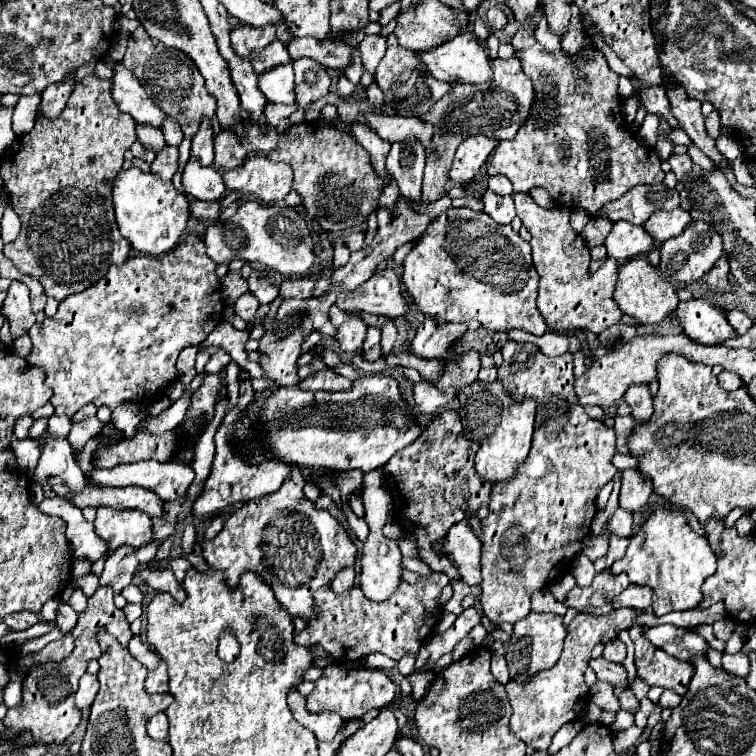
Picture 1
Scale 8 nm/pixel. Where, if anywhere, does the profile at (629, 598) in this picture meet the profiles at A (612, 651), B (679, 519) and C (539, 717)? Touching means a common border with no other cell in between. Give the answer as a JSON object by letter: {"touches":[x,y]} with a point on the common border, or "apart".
{"A":"apart","B":{"touches":[651,592]},"C":{"touches":[626,606]}}

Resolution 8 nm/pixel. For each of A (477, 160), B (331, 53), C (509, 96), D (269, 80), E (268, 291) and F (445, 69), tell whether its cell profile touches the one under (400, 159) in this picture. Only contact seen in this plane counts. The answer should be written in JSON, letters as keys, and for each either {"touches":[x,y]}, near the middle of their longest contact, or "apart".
{"A":"apart","B":"apart","C":{"touches":[422,177]},"D":"apart","E":"apart","F":"apart"}

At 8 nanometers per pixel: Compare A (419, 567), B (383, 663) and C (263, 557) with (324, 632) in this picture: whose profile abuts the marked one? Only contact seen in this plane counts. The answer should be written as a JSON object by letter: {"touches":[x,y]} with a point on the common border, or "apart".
{"A":{"touches":[426,575]},"B":{"touches":[382,654]},"C":{"touches":[313,601]}}

